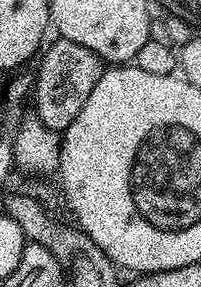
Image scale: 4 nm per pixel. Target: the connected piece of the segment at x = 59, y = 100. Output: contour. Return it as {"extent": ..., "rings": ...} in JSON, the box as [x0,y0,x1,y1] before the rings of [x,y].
{"extent":[31,39,103,134],"rings":[[[54,39],[54,44],[40,53],[41,65],[37,68],[37,80],[35,76],[32,85],[31,104],[37,107],[35,118],[47,130],[63,134],[79,118],[79,110],[83,110],[83,102],[91,98],[91,90],[95,90],[95,82],[99,82],[103,71],[103,62],[87,46],[79,46],[79,42]]]}

